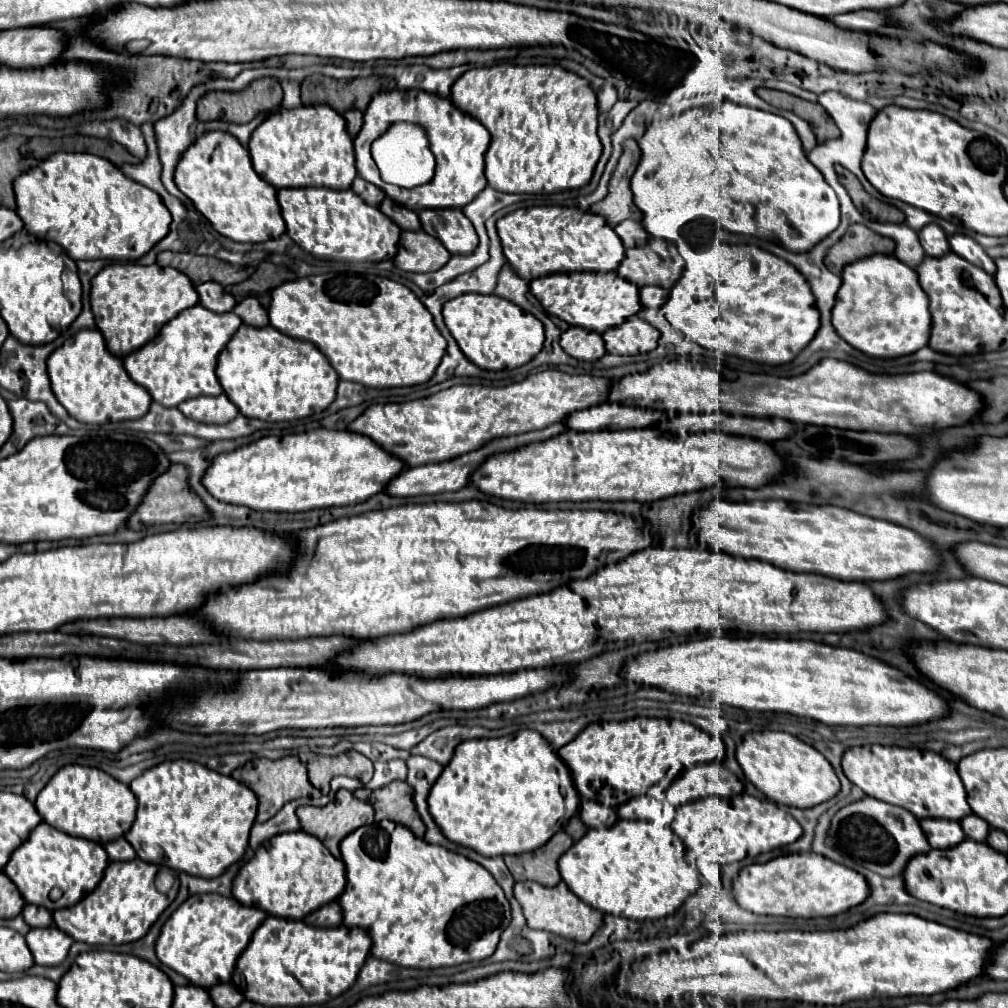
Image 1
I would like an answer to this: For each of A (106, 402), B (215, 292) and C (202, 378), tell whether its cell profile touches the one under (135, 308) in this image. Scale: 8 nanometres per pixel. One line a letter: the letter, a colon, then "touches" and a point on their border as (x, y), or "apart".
A: touches (106, 345)
B: touches (197, 294)
C: touches (160, 330)

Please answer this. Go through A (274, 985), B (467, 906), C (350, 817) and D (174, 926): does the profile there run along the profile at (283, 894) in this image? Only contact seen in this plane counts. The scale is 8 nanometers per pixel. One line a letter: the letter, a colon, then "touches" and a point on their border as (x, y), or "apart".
A: touches (286, 918)
B: touches (345, 877)
C: touches (320, 842)
D: touches (250, 906)

